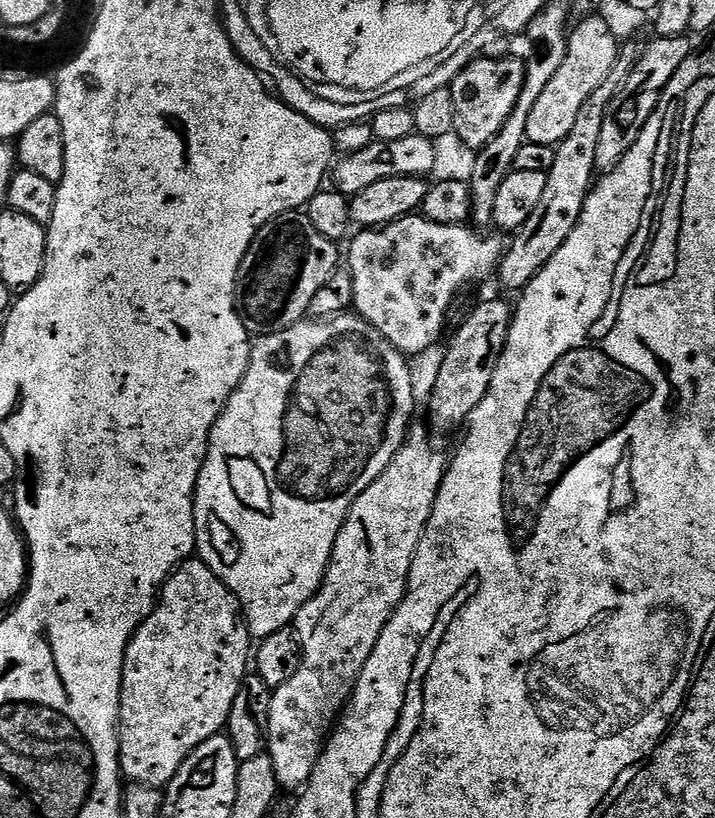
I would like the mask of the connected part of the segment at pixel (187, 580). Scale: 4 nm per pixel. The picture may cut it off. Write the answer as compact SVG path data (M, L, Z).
M185 560L161 588L155 608L140 623L124 655L118 725L121 773L129 781L163 789L198 745L225 731L234 698L249 668L250 637L239 598L203 560Z

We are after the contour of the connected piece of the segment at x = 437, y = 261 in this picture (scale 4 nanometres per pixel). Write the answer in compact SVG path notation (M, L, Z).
M422 214L404 216L401 220L385 224L383 228L357 231L357 236L351 237L353 240L348 252L346 248L346 266L354 282L352 308L356 315L375 326L399 352L409 358L430 351L444 332L444 323L448 320L448 311L451 310L456 295L467 284L484 280L491 272L493 275L499 269L500 257L504 255L506 247L505 241L500 241L499 235L483 236L480 232L483 231L468 224L446 226L430 222Z

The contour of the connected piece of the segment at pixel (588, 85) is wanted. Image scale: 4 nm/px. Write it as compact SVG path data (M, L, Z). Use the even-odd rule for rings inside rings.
M592 14L581 19L580 28L573 27L568 38L568 49L562 66L558 66L558 74L542 90L538 103L534 106L530 118L526 118L527 143L555 146L562 143L574 127L578 119L578 110L586 106L586 98L606 82L610 70L614 70L614 62L620 54L621 45L611 32L603 15Z

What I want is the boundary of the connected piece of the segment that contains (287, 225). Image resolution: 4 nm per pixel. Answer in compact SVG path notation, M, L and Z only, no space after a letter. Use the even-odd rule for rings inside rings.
M300 210L283 212L262 226L246 258L242 258L236 279L236 308L248 333L269 336L305 319L314 294L338 271L336 263L341 263L342 252L336 248L339 247L333 241L314 230L314 222Z

